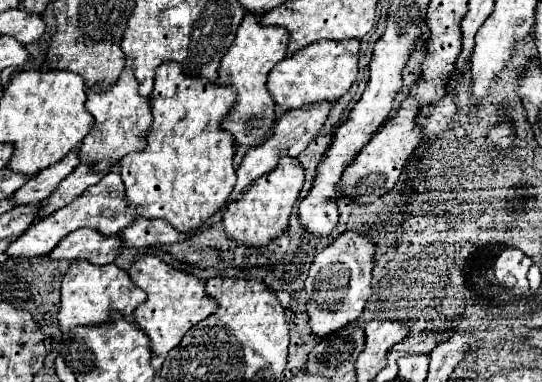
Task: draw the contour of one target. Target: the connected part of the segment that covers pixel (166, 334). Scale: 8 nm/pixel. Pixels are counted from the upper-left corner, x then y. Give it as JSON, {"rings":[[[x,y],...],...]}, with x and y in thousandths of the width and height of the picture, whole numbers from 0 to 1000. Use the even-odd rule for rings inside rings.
{"rings":[[[290,670],[253,681],[238,702],[238,723],[245,743],[271,770],[271,785],[249,806],[245,832],[249,848],[279,885],[279,927],[286,932],[304,932],[334,895],[349,859],[356,859],[363,843],[378,838],[400,812],[400,796],[378,770],[378,743],[371,733],[334,707],[323,707]]]}

